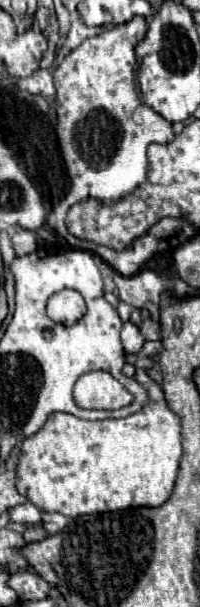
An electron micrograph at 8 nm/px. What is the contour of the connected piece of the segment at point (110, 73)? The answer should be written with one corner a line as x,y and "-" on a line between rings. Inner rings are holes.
135,17
129,23
115,25
101,35
83,41
71,51
53,71
53,83
57,89
55,111
57,111
57,139
63,153
63,161
70,178
70,189
65,198
53,207
47,225
61,235
71,247
91,251
107,261
115,271
125,277
135,275
141,265
157,251
157,247
145,247
143,239
133,241
127,249
115,251
101,247
67,233
65,215
69,207
95,197
103,203
113,203
129,195
139,183
147,169
147,145
169,143
175,133
167,119
157,115
153,109
141,105
135,95
135,45
145,37
147,19

